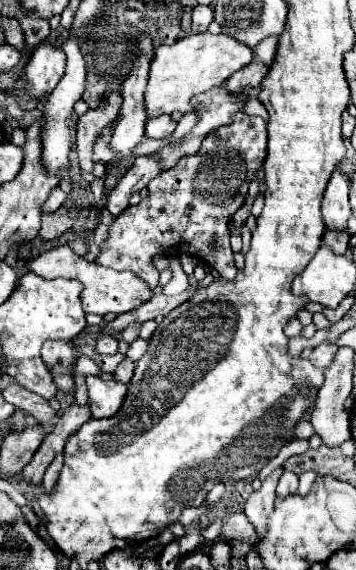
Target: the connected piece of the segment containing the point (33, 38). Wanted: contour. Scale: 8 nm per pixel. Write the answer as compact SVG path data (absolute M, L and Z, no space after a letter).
M18 17L24 37L26 37L26 49L30 51L32 47L36 47L38 43L44 43L44 39L50 33L48 21L40 19L40 17Z

